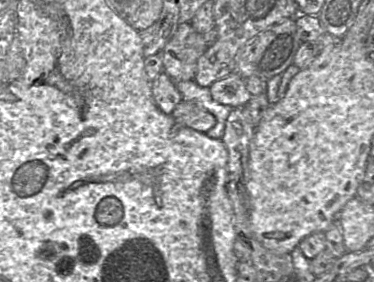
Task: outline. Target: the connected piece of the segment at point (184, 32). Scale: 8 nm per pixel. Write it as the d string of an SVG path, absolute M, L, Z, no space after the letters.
M190 22L180 23L161 52L164 72L173 81L194 80L197 61L208 47Z

